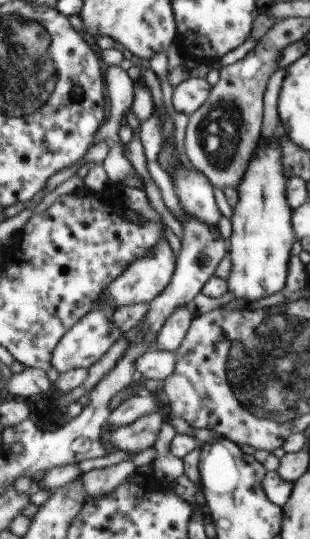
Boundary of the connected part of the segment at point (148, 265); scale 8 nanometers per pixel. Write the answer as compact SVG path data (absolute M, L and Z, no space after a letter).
M163 239L153 250L152 255L138 258L119 278L116 278L104 291L97 304L111 301L116 308L130 304L149 303L161 294L170 285L176 271L178 255L175 254L171 244Z

